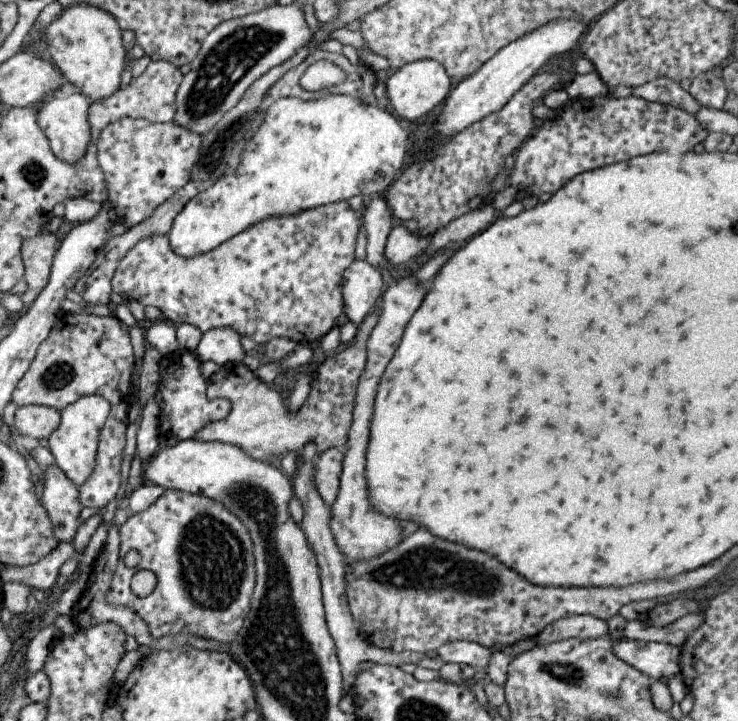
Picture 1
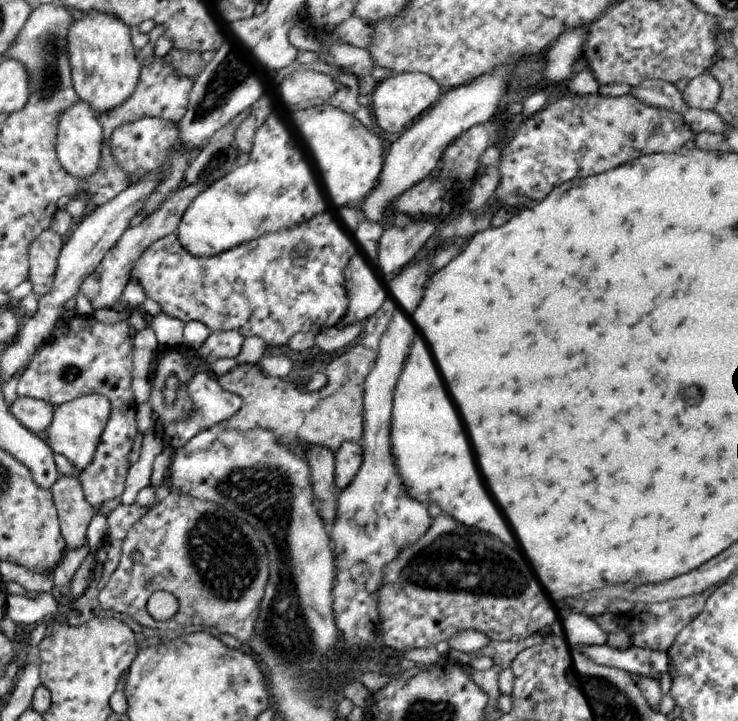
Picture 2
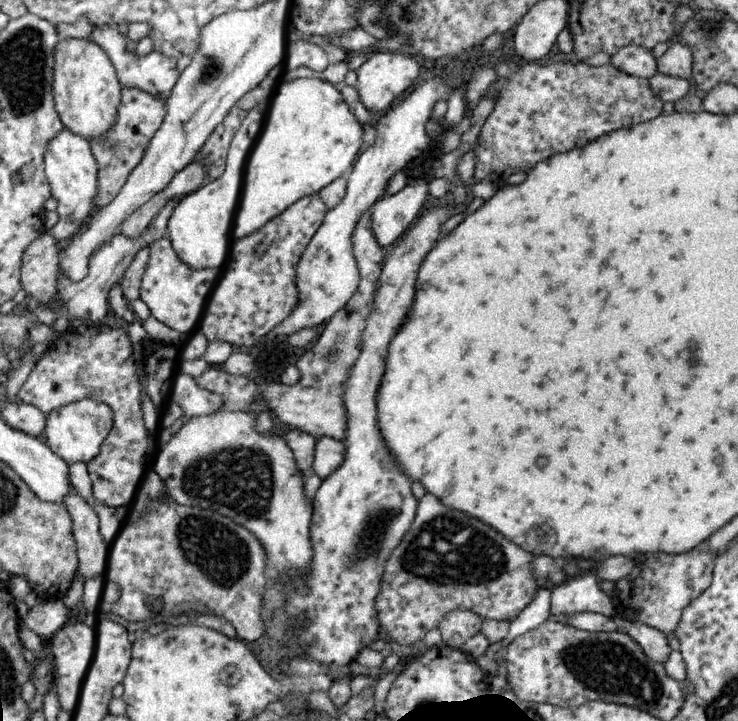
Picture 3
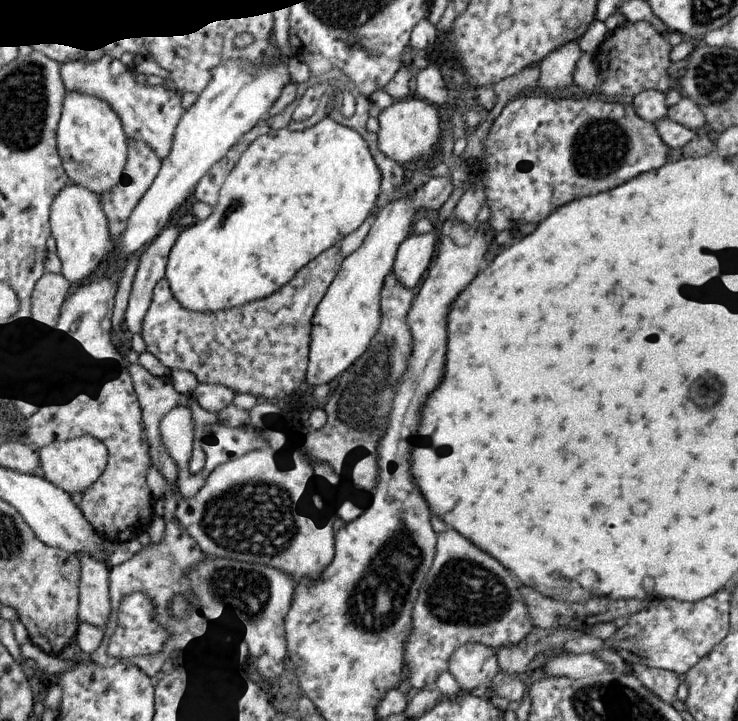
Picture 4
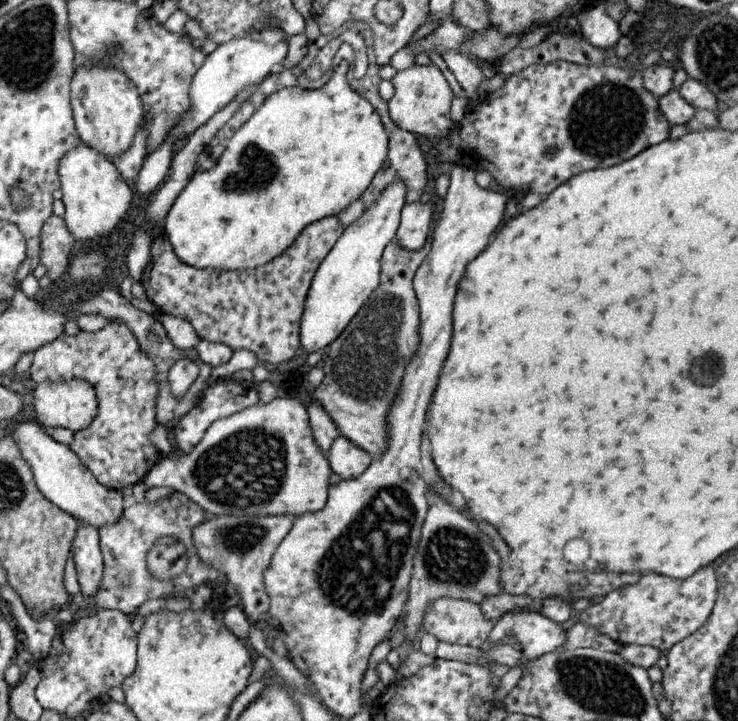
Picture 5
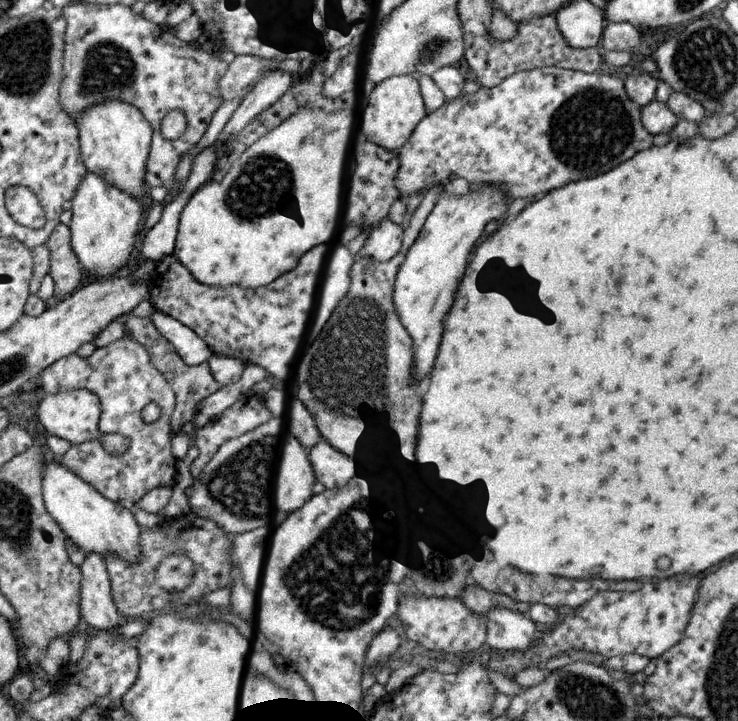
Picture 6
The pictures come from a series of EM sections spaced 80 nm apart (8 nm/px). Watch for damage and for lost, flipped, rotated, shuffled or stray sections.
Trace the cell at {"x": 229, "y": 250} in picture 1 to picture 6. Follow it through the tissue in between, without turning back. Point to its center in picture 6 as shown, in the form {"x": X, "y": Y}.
{"x": 267, "y": 326}

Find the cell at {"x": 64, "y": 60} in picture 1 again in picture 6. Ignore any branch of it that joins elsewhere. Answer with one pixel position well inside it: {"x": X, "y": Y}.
{"x": 116, "y": 138}

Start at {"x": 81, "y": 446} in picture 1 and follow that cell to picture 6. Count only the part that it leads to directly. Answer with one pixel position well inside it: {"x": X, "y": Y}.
{"x": 75, "y": 414}

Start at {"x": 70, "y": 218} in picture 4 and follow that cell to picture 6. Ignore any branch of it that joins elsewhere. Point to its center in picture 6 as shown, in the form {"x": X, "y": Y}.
{"x": 106, "y": 221}

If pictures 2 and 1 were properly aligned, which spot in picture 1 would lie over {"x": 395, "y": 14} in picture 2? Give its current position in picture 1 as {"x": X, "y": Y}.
{"x": 408, "y": 7}

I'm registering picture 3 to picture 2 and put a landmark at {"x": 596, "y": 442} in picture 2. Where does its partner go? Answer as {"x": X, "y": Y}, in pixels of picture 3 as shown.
{"x": 600, "y": 410}

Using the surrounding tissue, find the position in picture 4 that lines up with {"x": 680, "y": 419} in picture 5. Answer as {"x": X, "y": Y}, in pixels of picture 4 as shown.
{"x": 684, "y": 443}

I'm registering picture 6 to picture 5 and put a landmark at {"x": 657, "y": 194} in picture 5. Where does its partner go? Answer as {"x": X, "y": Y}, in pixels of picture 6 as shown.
{"x": 645, "y": 203}

